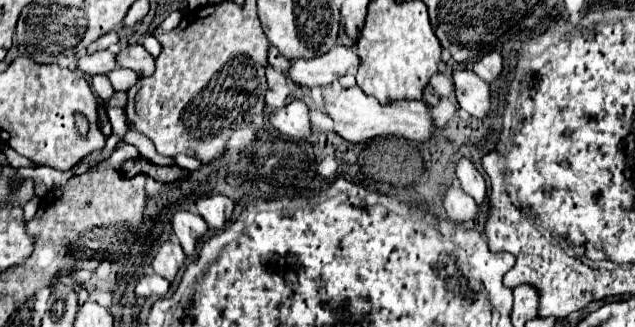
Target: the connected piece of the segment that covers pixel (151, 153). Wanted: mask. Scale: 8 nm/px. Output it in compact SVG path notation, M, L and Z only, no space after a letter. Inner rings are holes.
M128 126L125 141L129 142L129 144L133 144L144 158L155 165L170 166L174 164L173 157L164 157L159 155L151 140L149 140L146 136L143 136L143 134L137 132L134 128L131 128L131 126Z

